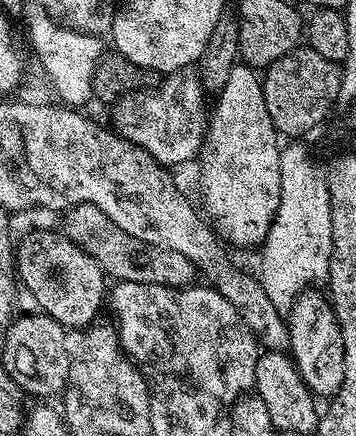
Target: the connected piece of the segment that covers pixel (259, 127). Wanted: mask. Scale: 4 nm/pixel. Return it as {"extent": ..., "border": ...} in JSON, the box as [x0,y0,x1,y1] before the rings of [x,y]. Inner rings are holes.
{"extent":[200,64,280,247],"border":[[[236,64],[228,72],[228,80],[217,91],[218,103],[213,103],[212,115],[206,134],[206,145],[200,155],[202,162],[202,204],[201,209],[210,226],[223,243],[234,246],[261,247],[266,233],[276,216],[280,204],[280,135],[268,116],[264,105],[264,92],[259,71],[253,66]]]}

